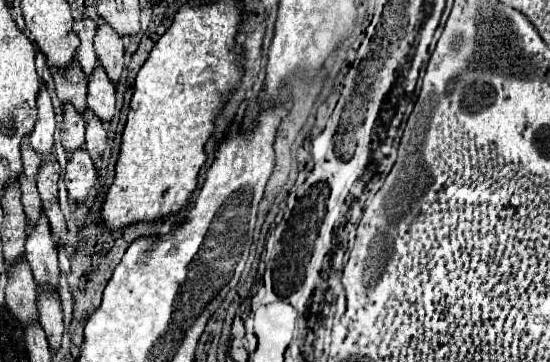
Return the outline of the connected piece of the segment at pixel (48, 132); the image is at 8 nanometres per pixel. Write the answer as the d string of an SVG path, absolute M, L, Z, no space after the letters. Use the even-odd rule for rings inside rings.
M41 83L39 95L37 95L37 125L35 125L33 133L29 135L29 141L43 161L51 157L53 131L55 131L53 103L51 103L51 95L49 95L47 87Z

